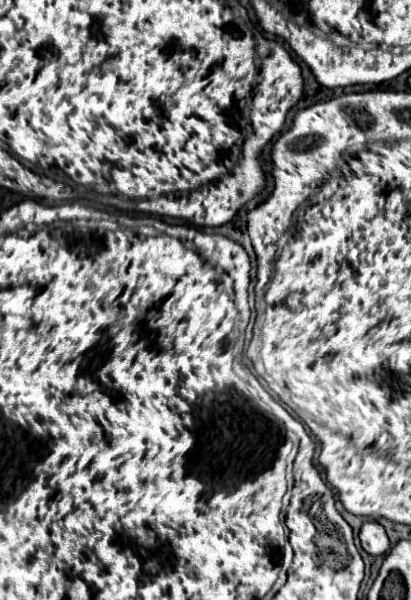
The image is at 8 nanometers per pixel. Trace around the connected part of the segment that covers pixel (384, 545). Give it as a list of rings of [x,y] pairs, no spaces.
[[[364,522],[358,538],[362,550],[368,552],[370,556],[384,556],[390,550],[390,540],[378,522]]]

